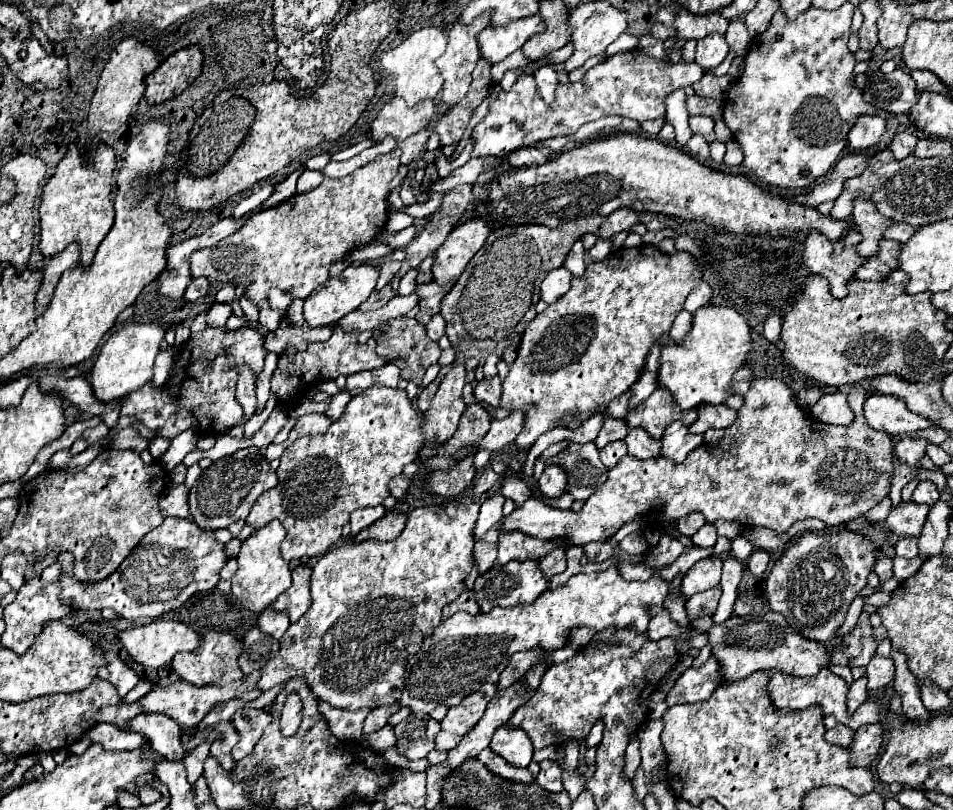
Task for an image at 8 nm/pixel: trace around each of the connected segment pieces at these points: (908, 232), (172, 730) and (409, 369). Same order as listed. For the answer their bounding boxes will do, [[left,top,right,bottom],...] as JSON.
[[885,223,917,243],[125,713,183,761],[377,317,441,387]]

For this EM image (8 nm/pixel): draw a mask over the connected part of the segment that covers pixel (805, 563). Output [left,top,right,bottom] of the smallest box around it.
[767,533,875,643]

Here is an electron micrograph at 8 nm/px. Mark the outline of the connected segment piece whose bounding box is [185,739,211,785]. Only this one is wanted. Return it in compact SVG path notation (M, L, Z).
M203 739L191 753L187 753L185 757L185 769L187 769L187 779L193 785L201 775L203 775L203 761L209 755L209 747L211 743L207 739Z

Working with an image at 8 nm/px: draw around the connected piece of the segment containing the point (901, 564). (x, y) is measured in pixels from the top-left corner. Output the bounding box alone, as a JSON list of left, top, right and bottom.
[893,557,923,581]

